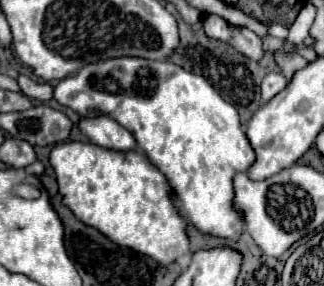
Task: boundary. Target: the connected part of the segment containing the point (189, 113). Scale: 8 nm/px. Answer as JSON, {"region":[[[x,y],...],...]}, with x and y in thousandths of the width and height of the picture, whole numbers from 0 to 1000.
{"region":[[[398,196],[343,203],[262,224],[225,266],[182,280],[164,343],[188,371],[244,392],[256,413],[336,406],[392,448],[417,476],[429,524],[441,524],[448,545],[528,636],[552,692],[546,727],[577,762],[577,776],[602,783],[620,811],[645,811],[694,839],[731,839],[750,804],[750,776],[744,755],[719,734],[719,615],[725,601],[762,601],[787,559],[787,531],[744,448],[731,385],[701,364],[627,266],[577,252],[534,217],[478,217]]]}

